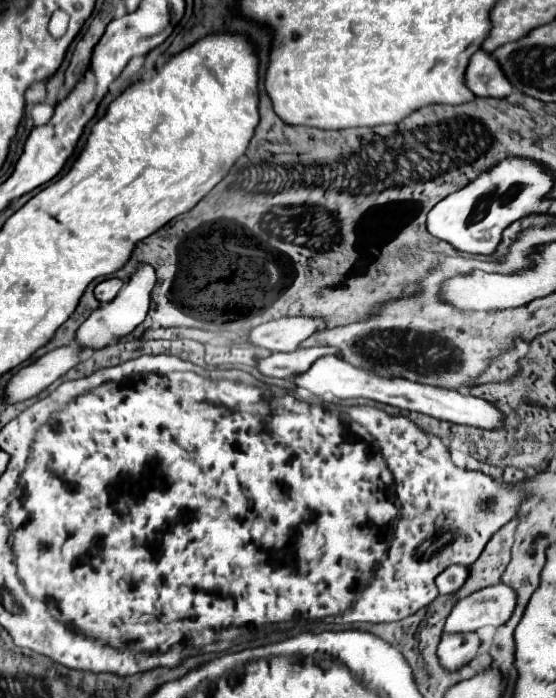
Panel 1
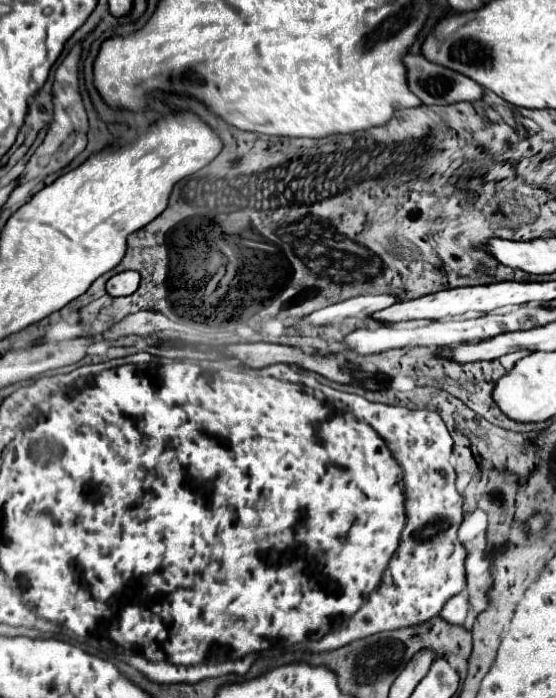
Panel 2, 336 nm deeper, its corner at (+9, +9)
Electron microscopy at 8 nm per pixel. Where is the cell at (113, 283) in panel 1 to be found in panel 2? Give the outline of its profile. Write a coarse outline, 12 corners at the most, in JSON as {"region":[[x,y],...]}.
{"region":[[122,271],[106,283],[112,297],[132,295],[138,289],[140,273]]}

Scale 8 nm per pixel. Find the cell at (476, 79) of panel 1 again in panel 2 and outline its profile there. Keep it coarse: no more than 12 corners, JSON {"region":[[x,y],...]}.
{"region":[[404,57],[408,85],[424,105],[478,101],[484,87],[432,63]]}

